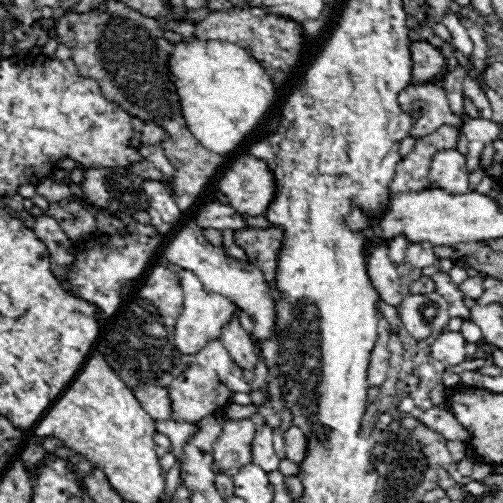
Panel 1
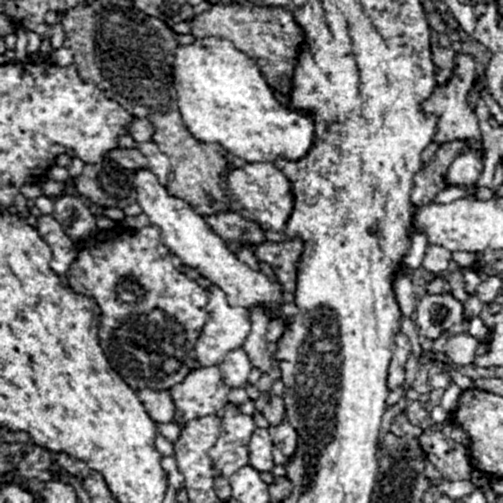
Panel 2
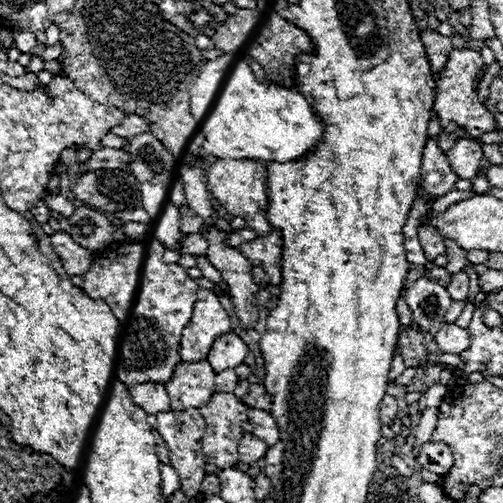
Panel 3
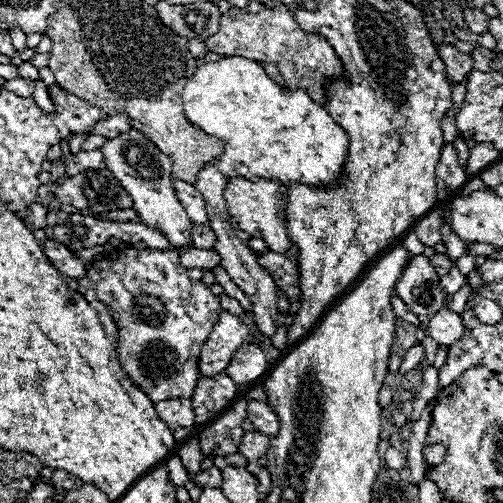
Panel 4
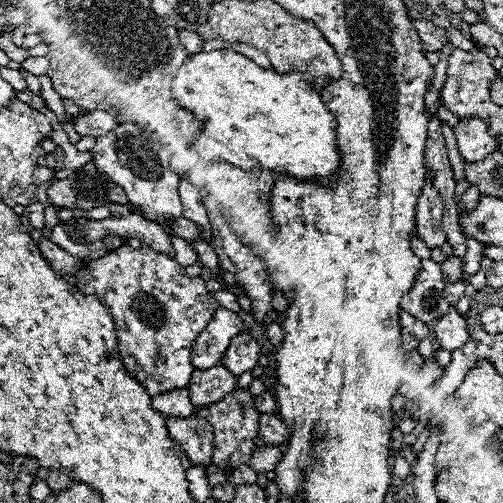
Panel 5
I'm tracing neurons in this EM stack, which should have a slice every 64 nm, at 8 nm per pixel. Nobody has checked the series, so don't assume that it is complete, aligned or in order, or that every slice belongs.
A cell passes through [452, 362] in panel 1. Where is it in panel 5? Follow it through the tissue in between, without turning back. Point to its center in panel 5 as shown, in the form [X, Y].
[452, 330]

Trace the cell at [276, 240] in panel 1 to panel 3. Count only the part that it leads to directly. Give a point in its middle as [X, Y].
[265, 252]

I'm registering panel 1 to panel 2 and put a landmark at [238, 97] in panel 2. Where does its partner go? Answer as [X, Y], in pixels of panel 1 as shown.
[249, 106]

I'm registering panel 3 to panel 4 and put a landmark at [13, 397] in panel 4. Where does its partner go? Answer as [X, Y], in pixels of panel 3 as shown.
[22, 397]

